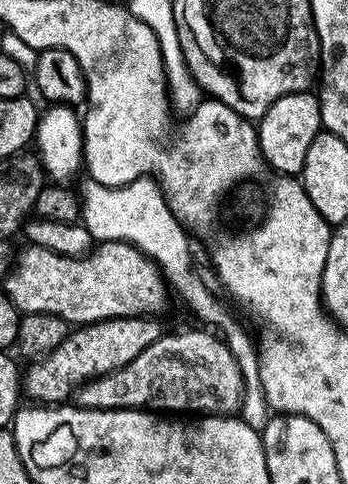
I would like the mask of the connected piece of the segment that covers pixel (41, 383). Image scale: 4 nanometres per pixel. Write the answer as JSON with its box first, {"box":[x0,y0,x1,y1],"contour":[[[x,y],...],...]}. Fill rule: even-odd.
{"box":[21,317,165,405],"contour":[[[116,317],[102,319],[99,323],[88,323],[72,330],[51,355],[34,360],[26,368],[21,379],[21,387],[28,400],[38,401],[43,405],[59,405],[72,398],[73,392],[90,379],[98,379],[111,371],[121,369],[133,361],[153,341],[165,333],[165,327],[155,317]]]}

